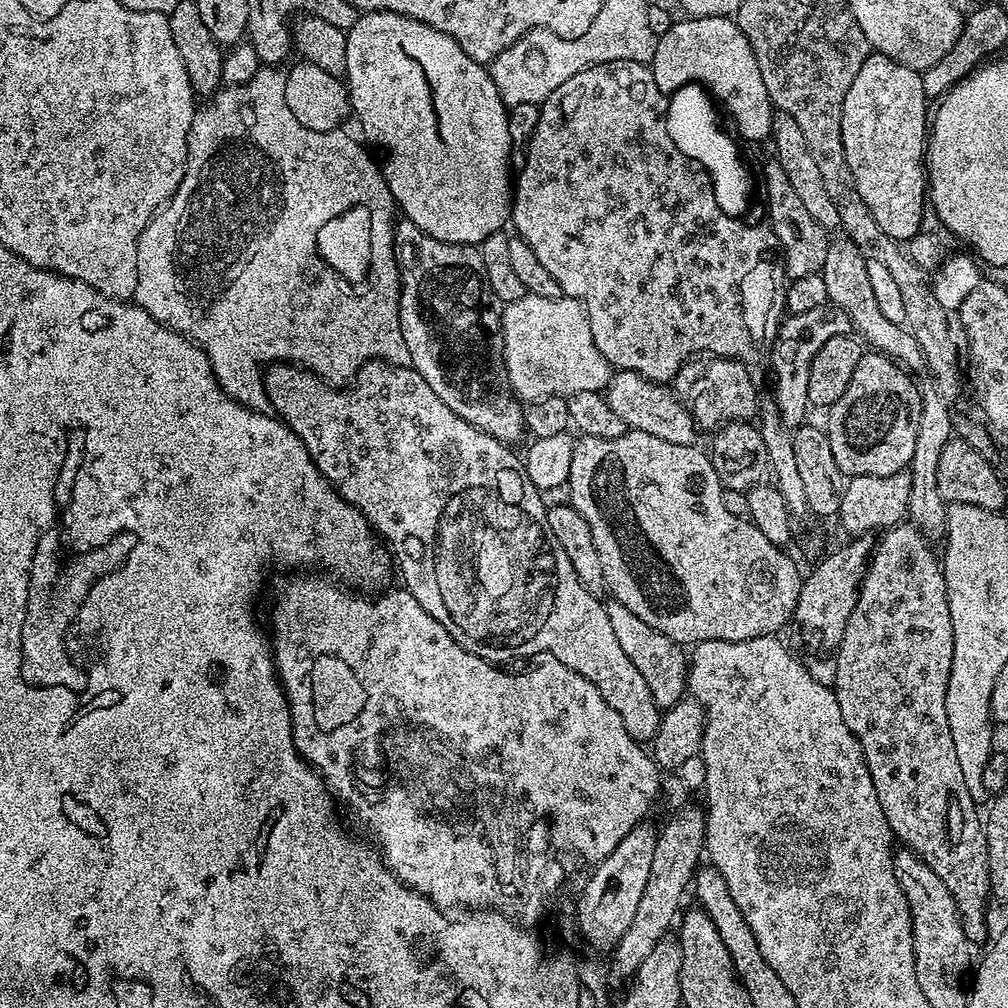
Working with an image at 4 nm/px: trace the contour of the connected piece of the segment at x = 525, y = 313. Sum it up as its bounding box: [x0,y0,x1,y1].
[502,294,614,401]

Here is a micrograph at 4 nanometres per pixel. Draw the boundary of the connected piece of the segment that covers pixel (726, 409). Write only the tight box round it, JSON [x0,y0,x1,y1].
[674,355,757,430]

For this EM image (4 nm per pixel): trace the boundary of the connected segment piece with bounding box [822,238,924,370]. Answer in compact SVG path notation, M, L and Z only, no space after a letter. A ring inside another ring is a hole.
M849 238L841 239L833 239L829 243L826 262L822 269L829 301L835 304L837 308L846 310L846 314L852 319L853 329L875 351L884 353L885 356L895 360L897 364L905 369L913 370L912 368L921 367L924 364L924 355L920 353L920 347L915 338L912 337L912 333L908 331L903 323L895 324L880 309L880 300L876 297L876 288L872 285L871 274L868 273L869 261L865 260L860 248L853 240Z

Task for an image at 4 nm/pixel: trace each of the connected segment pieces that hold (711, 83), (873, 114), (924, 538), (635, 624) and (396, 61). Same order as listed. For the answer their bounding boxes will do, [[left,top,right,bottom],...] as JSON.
[[650,16,772,141],[842,51,930,242],[834,522,992,946],[604,599,689,710],[346,12,514,246]]

